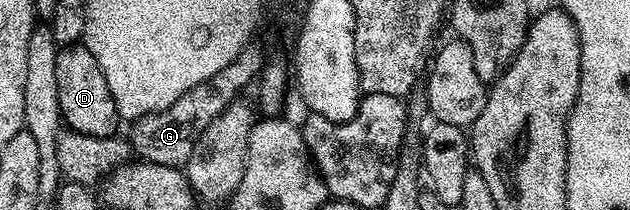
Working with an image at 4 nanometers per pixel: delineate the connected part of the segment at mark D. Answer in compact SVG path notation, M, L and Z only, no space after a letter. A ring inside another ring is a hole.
M82 42L59 49L57 98L63 123L70 131L96 138L114 136L120 131L118 128L119 124L121 125L121 117L113 102L113 94L109 94L109 82L105 82L105 74L101 74L101 66L97 66L97 58L93 58L87 45Z

